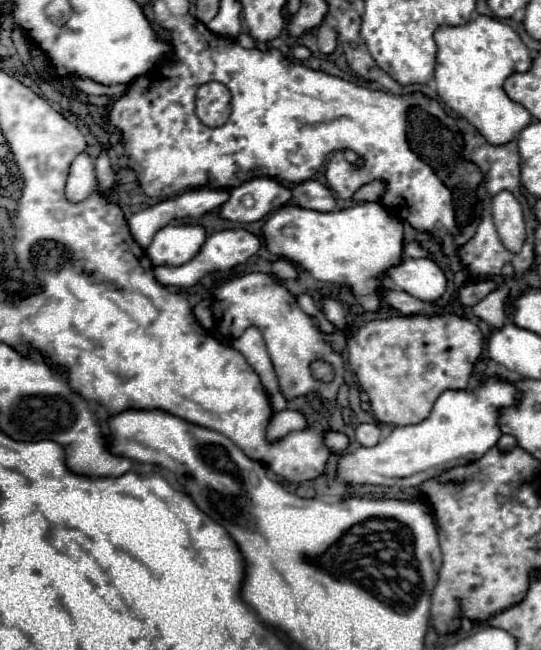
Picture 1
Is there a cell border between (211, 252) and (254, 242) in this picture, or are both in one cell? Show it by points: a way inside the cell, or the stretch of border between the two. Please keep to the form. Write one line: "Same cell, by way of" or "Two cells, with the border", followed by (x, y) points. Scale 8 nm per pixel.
Same cell, by way of (212, 241), (234, 245)

